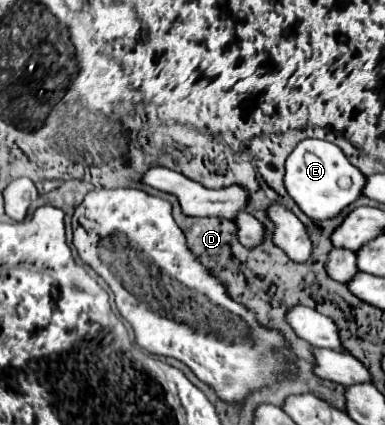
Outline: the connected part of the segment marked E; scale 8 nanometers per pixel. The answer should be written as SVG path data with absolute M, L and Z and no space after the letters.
M305 139L287 157L283 183L289 197L299 205L299 209L307 217L321 221L335 217L343 207L361 197L365 175L349 163L349 159L337 145L321 139Z

